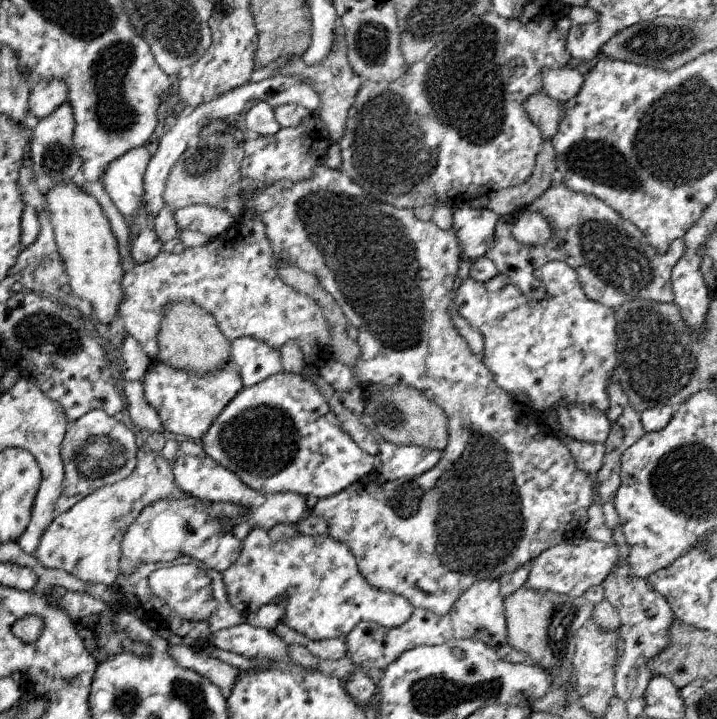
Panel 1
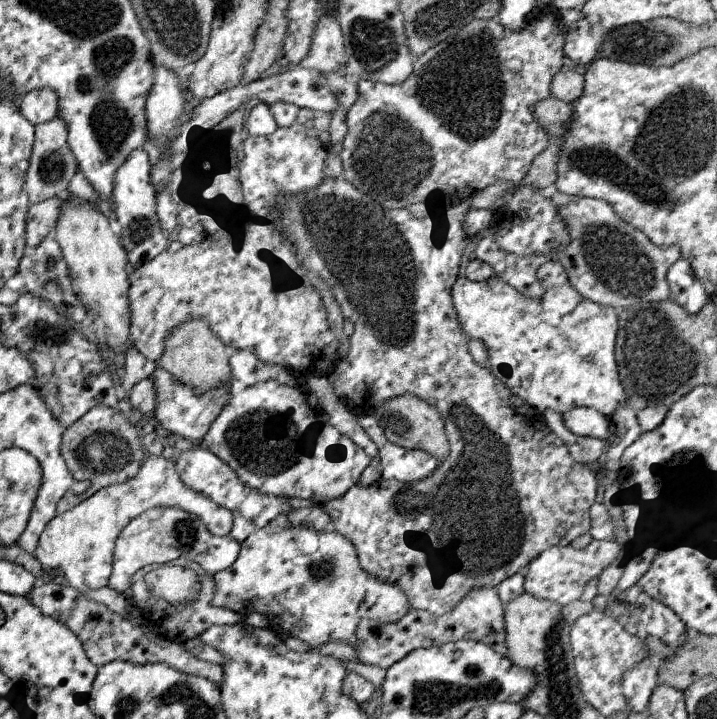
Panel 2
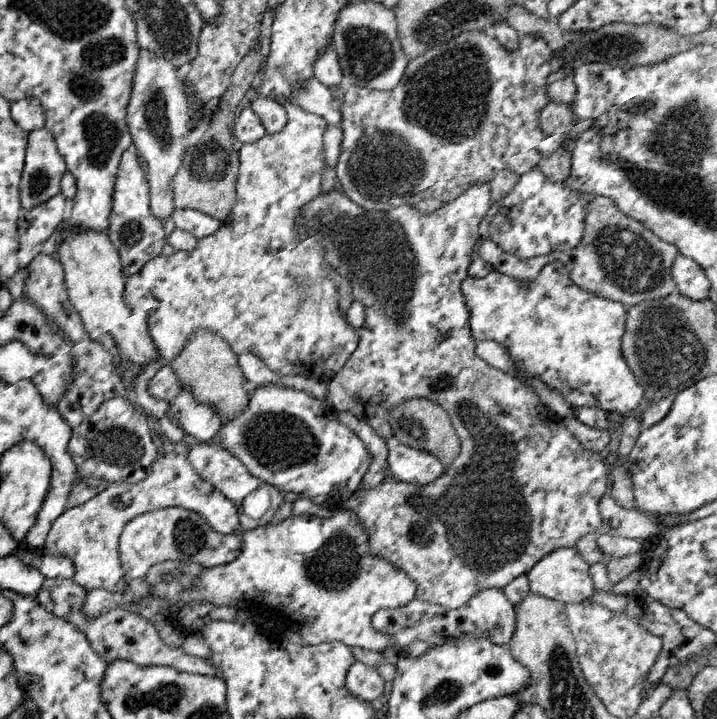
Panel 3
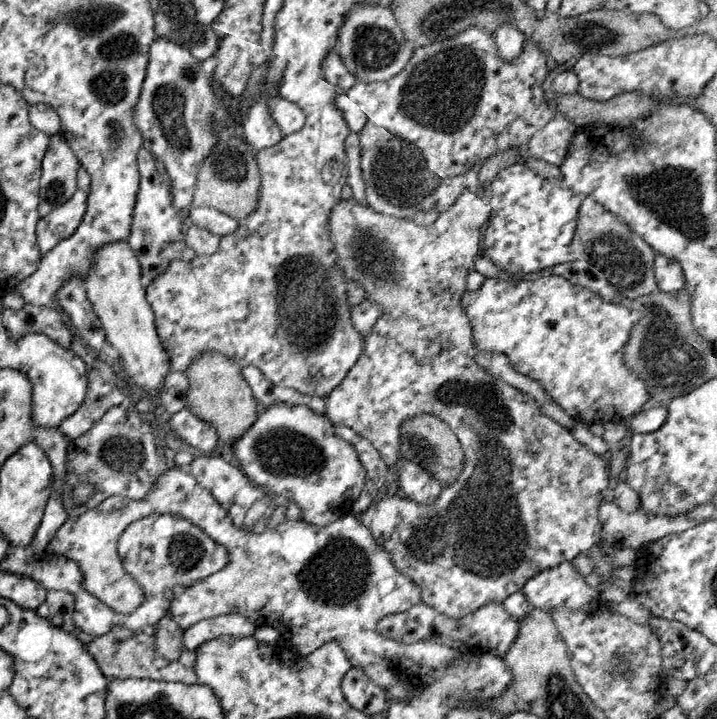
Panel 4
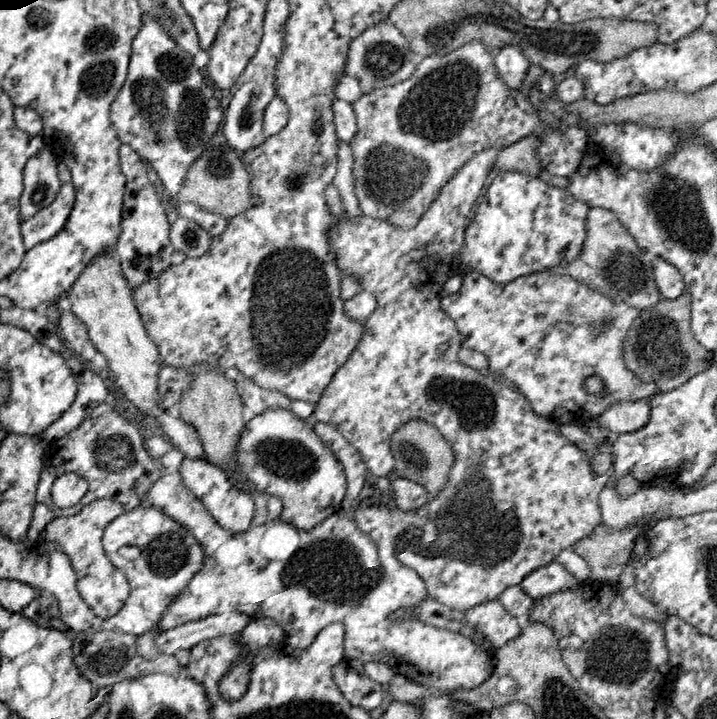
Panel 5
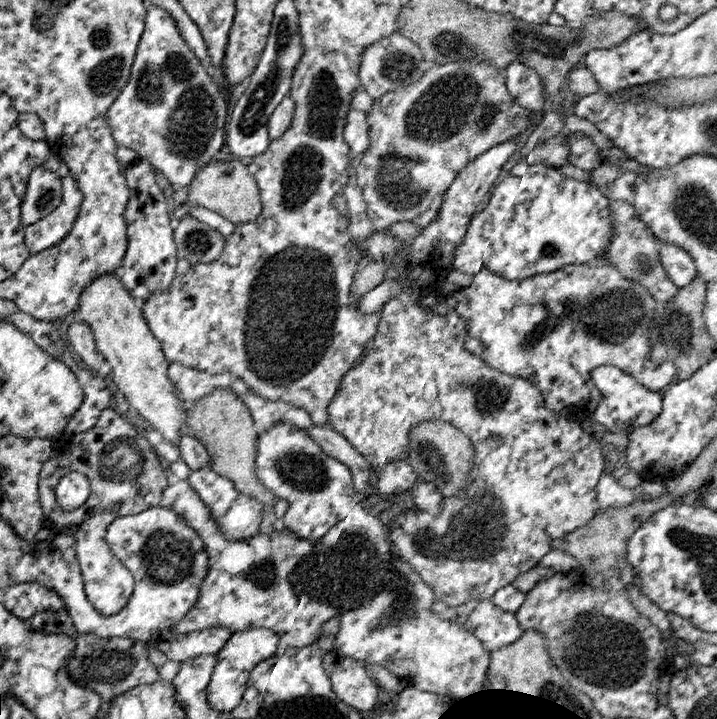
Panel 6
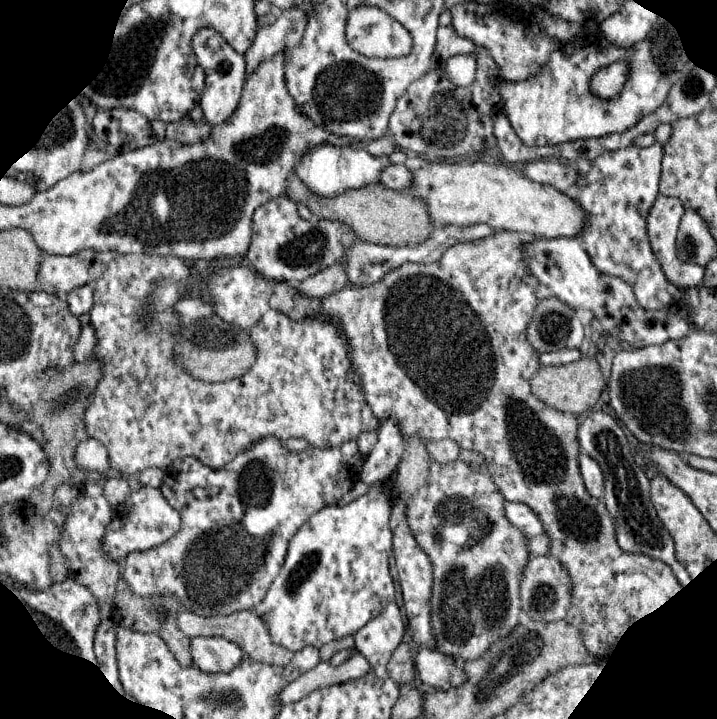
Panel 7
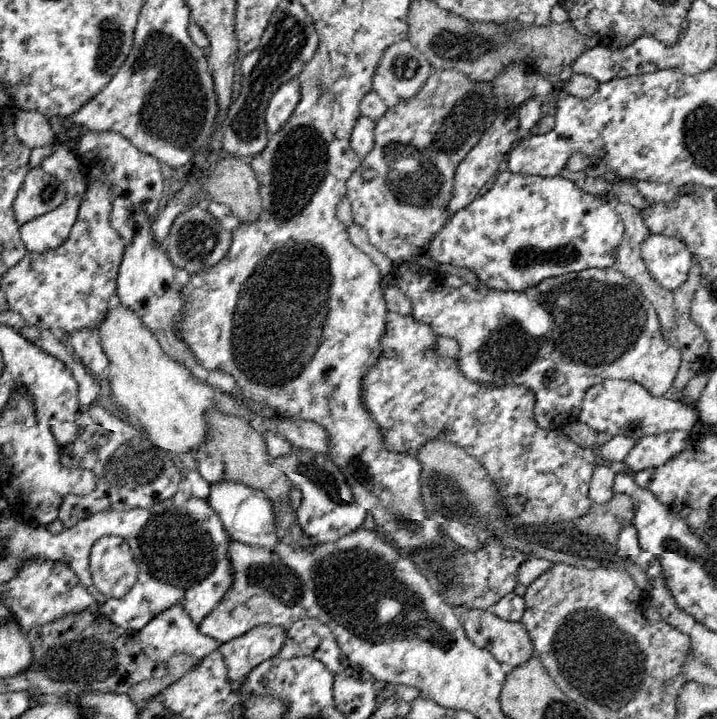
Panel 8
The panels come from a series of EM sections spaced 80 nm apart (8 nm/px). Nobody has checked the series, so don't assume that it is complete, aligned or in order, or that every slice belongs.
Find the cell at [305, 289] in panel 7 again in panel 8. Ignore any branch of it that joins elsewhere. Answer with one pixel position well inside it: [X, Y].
[170, 403]

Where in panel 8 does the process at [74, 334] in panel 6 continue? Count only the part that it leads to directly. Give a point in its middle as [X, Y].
[86, 346]

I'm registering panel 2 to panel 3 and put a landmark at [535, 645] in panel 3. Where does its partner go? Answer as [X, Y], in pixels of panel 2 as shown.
[526, 649]

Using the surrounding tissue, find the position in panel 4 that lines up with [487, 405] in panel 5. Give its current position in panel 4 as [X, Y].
[503, 407]

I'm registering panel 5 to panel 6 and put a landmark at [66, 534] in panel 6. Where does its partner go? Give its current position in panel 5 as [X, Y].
[61, 531]

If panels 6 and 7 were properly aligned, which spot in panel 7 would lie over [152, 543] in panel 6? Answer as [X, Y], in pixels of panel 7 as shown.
[366, 90]

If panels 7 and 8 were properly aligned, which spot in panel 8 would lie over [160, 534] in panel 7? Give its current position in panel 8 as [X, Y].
[614, 386]

